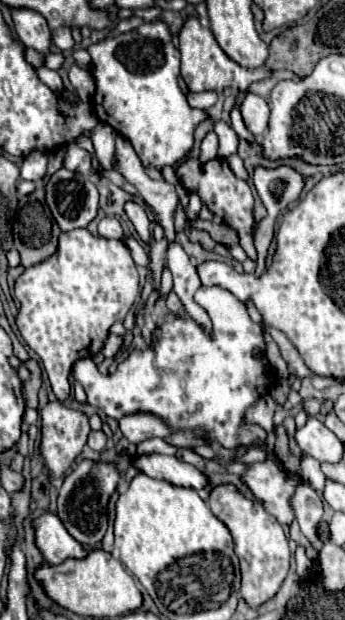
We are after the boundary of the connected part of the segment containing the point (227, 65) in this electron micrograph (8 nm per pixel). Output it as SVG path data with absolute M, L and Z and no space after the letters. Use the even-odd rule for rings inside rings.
M187 17L181 31L179 31L179 51L181 51L181 77L185 79L189 91L223 91L225 87L249 87L253 81L261 81L269 77L269 71L263 69L245 69L239 63L235 63L231 57L225 55L225 51L215 41L213 33L209 29L203 29L197 17Z

